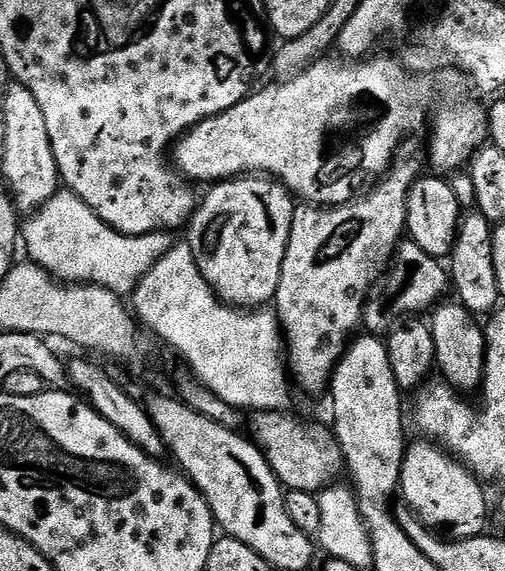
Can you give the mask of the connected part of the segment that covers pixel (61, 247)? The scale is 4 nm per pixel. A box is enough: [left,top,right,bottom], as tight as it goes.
[23,190,174,298]

